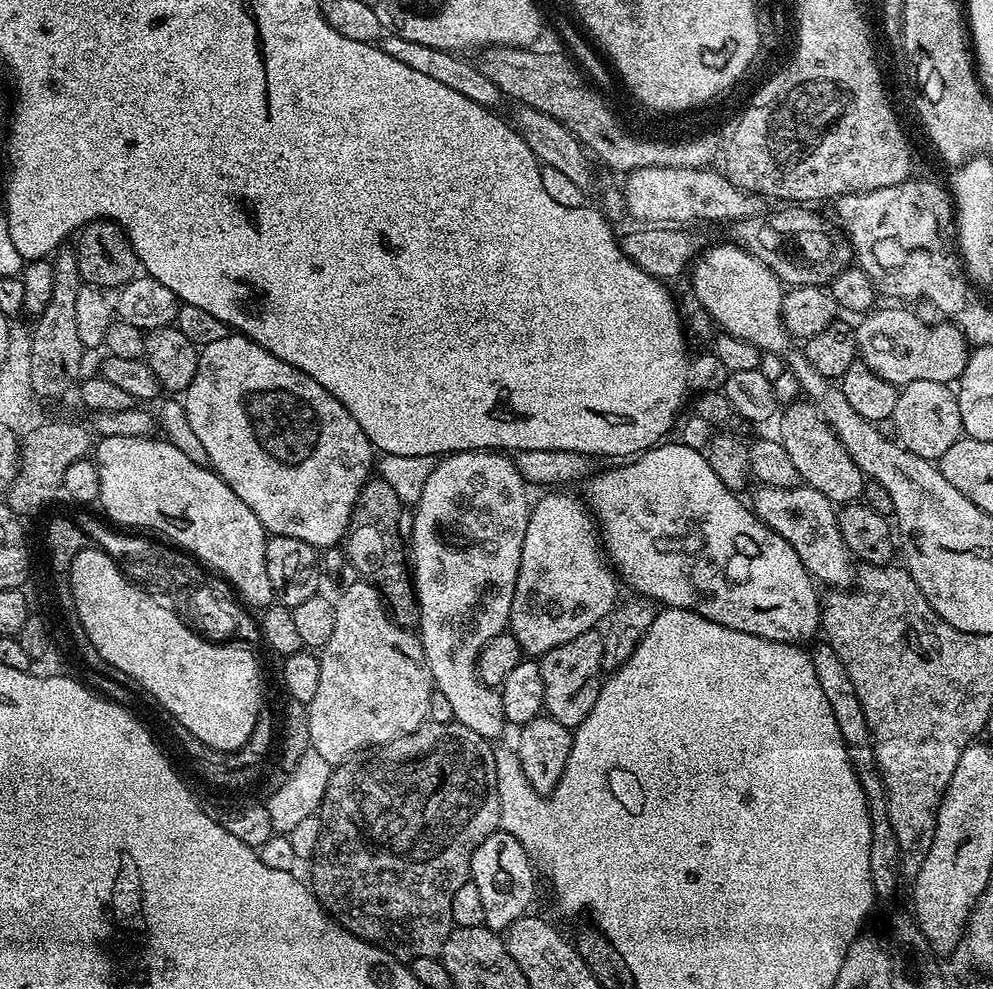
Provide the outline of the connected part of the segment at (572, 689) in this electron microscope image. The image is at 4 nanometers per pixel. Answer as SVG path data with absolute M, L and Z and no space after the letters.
M593 630L578 634L578 638L570 638L570 642L562 642L562 646L554 646L554 650L539 657L544 712L562 722L562 726L575 730L586 718L586 714L594 710L594 702L598 702L602 677L605 675L604 655L606 649L603 646L603 635Z

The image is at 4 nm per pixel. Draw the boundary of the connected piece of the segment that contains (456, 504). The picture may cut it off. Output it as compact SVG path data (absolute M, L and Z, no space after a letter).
M496 450L454 452L437 463L426 486L422 486L422 498L414 506L410 568L420 603L420 645L430 666L435 691L444 694L451 703L455 723L474 730L474 734L489 742L495 741L495 736L506 728L506 721L500 693L482 683L476 673L476 659L486 642L508 628L530 511L528 491L529 485L511 455Z

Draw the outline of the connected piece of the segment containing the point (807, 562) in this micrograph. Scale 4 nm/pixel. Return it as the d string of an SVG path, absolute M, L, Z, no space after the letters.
M807 486L764 488L756 496L754 511L764 524L773 528L779 536L794 537L798 558L802 558L802 566L806 566L813 581L821 585L829 584L827 587L832 590L844 590L853 583L854 557L846 542L842 542L842 534L836 521L837 509L831 500L818 494L818 490Z

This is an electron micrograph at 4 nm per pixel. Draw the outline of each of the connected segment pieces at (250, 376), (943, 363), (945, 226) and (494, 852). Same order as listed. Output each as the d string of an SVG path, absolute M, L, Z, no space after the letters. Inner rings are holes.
M228 334L199 349L198 366L190 386L182 393L186 418L206 449L208 464L258 514L265 533L300 538L317 550L339 545L348 535L348 523L362 486L374 468L374 449L362 426L310 374L274 358L249 336Z
M877 307L869 311L861 319L865 320L855 325L859 359L870 366L878 378L886 378L886 382L897 386L910 382L942 382L951 385L959 380L970 353L970 344L959 326L955 322L926 325L907 307L888 307L892 308Z
M916 179L903 180L898 186L882 186L882 190L851 192L845 196L837 196L834 201L837 216L835 219L852 243L855 263L868 275L881 297L889 296L892 299L889 301L892 302L928 299L932 300L943 314L955 314L969 303L970 284L957 251L956 232L952 229L952 219L955 216L952 197L943 183L935 184L932 180Z
M497 830L474 850L472 855L472 875L470 882L478 886L478 895L482 897L484 924L493 932L500 934L507 930L515 920L525 915L536 896L536 876L534 861L528 852L509 832Z

